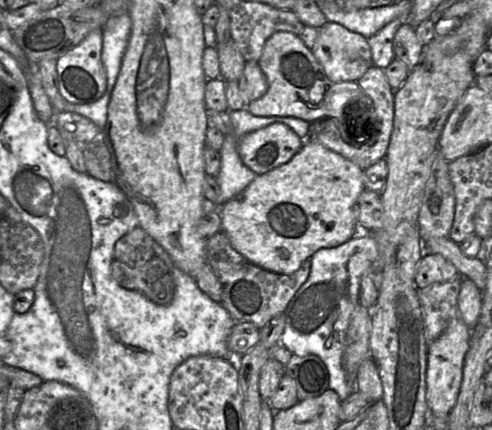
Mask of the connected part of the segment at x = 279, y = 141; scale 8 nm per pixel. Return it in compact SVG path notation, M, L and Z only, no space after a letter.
M275 122L243 135L237 149L248 168L263 174L290 160L304 141L289 126Z

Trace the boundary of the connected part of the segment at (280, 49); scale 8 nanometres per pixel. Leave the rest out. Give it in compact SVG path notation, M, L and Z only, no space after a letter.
M277 31L273 33L265 42L258 64L263 71L268 88L266 93L251 101L246 105L247 110L256 116L291 116L301 118L308 122L318 119L331 117L337 121L338 127L344 134L352 134L352 139L358 139L356 142L362 142L361 136L357 131L361 124L358 125L358 116L365 115L366 110L370 110L371 99L363 92L357 81L333 82L325 74L323 68L314 57L300 37L289 31Z

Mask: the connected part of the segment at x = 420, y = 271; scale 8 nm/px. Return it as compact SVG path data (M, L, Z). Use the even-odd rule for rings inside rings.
M424 251L417 266L414 285L417 289L425 288L435 283L448 282L458 274L456 266L444 256Z

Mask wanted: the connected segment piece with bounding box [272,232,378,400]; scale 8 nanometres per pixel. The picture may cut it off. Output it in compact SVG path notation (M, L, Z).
M361 232L338 246L317 250L310 258L311 267L307 280L295 293L284 311L286 322L280 338L280 345L272 350L272 357L285 366L293 354L318 356L327 367L329 388L337 393L340 400L347 398L356 389L345 373L342 355L350 318L358 304L361 278L367 270L372 270L377 258L378 245L372 232Z

